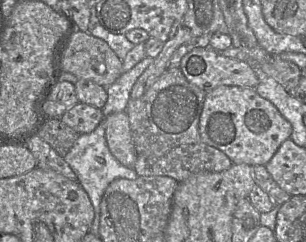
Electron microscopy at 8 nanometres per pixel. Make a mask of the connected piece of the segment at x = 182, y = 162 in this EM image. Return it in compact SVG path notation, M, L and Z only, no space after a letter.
M179 68L165 70L138 99L130 99L126 107L132 141L136 152L134 171L138 176L168 176L178 182L199 172L221 172L233 163L221 150L205 143L199 133L199 119L206 93L191 84Z

